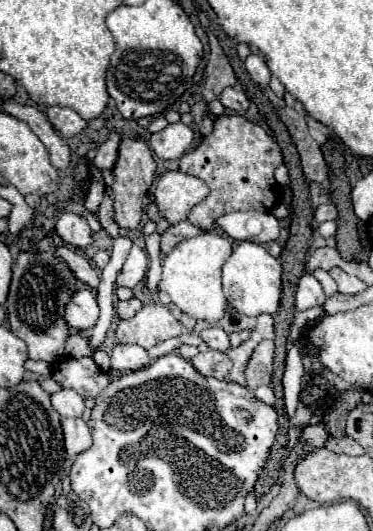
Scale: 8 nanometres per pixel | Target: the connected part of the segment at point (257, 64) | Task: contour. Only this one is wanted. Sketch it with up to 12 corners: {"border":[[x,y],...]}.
{"border":[[253,53],[245,59],[245,69],[257,85],[267,85],[265,61]]}

